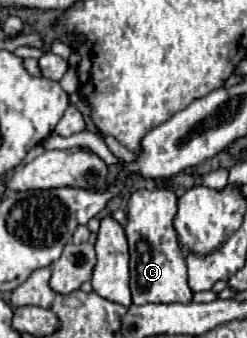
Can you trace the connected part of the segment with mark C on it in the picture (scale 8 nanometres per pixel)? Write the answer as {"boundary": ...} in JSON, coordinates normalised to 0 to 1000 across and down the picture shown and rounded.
{"boundary":[[[688,556],[551,562],[518,592],[518,651],[502,663],[502,692],[526,728],[526,858],[543,899],[777,893],[777,858],[753,828],[753,757],[696,669],[713,598],[721,586]]]}

